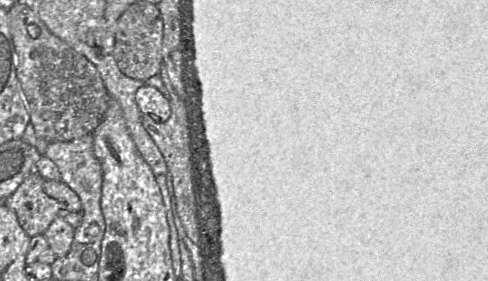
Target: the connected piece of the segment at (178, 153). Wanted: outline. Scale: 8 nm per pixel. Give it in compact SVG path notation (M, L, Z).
M161 63L160 72L158 73L161 78L167 92L169 93L169 103L171 108L171 114L165 122L157 123L147 116L142 115L142 125L147 133L150 135L155 145L162 154L168 169L168 175L172 182L172 202L171 209L173 213L176 213L181 221L181 224L185 230L186 235L194 243L197 243L197 227L194 216L194 196L192 185L192 171L189 152L189 140L188 140L188 126L187 116L184 110L182 101L176 95L165 69L163 63Z

